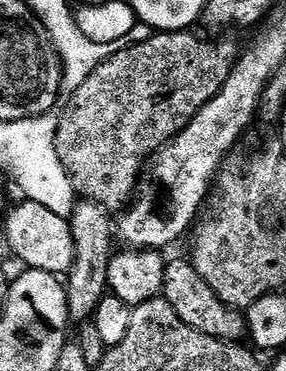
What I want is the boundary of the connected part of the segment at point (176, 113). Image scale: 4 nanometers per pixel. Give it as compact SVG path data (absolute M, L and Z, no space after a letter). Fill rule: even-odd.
M190 30L161 31L152 34L151 39L147 41L141 41L140 44L133 44L122 49L115 56L109 57L103 64L99 64L97 69L94 69L93 73L89 74L89 77L85 77L82 85L66 100L67 108L61 113L58 112L59 128L55 131L57 157L61 157L61 165L65 165L67 173L71 177L71 182L75 184L76 192L84 200L100 203L108 213L122 212L132 202L141 182L141 176L155 152L160 151L162 147L166 147L176 135L182 133L189 125L189 121L193 121L196 113L225 85L225 81L231 75L231 68L237 58L234 41L223 39L220 43L214 43L211 39L198 39L197 36L191 34L195 33Z

